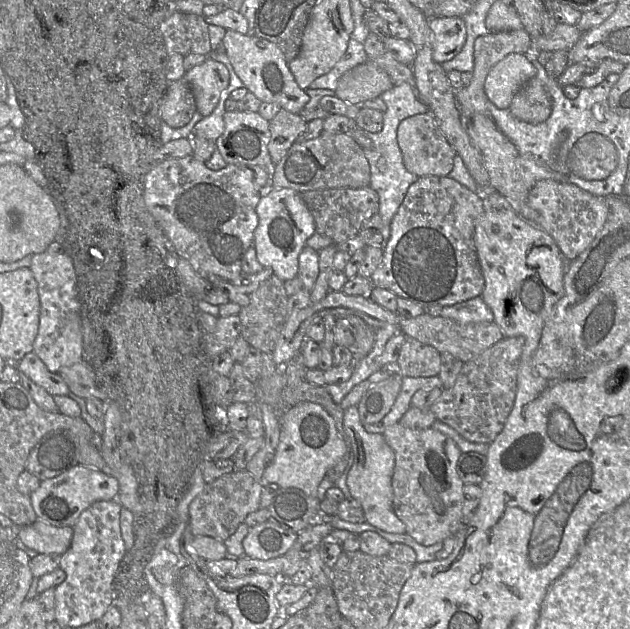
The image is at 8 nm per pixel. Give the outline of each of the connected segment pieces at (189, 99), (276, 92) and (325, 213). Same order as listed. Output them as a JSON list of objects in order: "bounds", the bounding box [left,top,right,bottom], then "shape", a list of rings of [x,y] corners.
[{"bounds":[159,80,197,128],"shape":[[[184,80],[169,82],[167,94],[159,107],[159,118],[171,128],[187,125],[197,111],[193,93]]]},{"bounds":[223,30,310,114],"shape":[[[226,30],[223,44],[225,55],[248,92],[262,103],[278,104],[281,109],[293,114],[299,114],[304,109],[310,98],[295,82],[289,71],[288,63],[275,44],[234,30]]]},{"bounds":[301,187,379,245],"shape":[[[363,187],[359,189],[334,188],[325,190],[313,190],[302,193],[301,197],[314,218],[315,231],[320,235],[330,238],[336,245],[341,244],[342,242],[355,235],[358,235],[362,230],[362,222],[379,212],[378,195],[370,187]]]}]

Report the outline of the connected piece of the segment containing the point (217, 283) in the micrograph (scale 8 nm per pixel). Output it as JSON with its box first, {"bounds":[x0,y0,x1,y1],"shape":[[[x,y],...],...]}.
{"bounds":[206,268,273,307],"shape":[[[263,268],[261,272],[255,274],[243,274],[233,281],[226,281],[218,276],[209,275],[206,278],[213,286],[224,292],[229,301],[241,307],[249,304],[249,294],[255,291],[261,282],[273,275],[271,268]]]}

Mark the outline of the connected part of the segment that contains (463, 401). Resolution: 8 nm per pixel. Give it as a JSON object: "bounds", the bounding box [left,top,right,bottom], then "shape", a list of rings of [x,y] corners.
{"bounds":[429,336,525,444],"shape":[[[523,336],[504,337],[498,342],[496,342],[494,345],[492,345],[491,347],[484,350],[482,353],[480,353],[475,358],[467,362],[464,362],[462,369],[460,370],[454,385],[449,389],[444,389],[442,387],[442,393],[440,397],[429,408],[435,415],[436,419],[440,420],[441,422],[455,429],[463,438],[465,438],[466,440],[470,442],[490,444],[503,429],[506,419],[513,407],[515,396],[516,396],[516,391],[517,391],[518,368],[520,364],[520,358],[521,358],[524,343],[525,343],[525,339]]]}

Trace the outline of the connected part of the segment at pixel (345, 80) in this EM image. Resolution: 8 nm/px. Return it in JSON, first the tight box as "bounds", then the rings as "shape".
{"bounds":[335,64,394,105],"shape":[[[358,64],[345,72],[339,79],[335,97],[353,105],[380,96],[394,86],[390,76],[376,64]]]}

